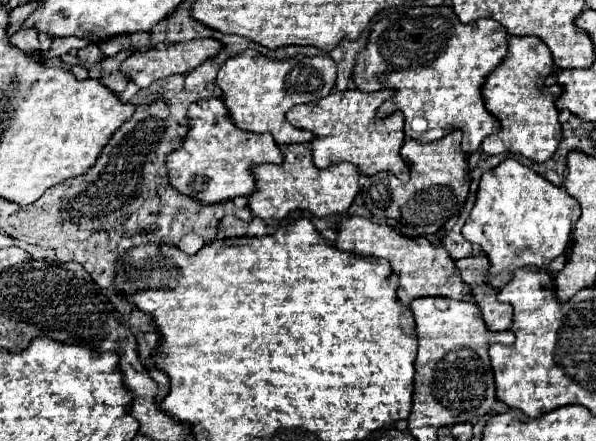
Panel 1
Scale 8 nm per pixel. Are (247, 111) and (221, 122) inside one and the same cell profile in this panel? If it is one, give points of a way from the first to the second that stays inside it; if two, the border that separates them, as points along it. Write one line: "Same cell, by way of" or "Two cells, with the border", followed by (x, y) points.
Two cells, with the border (222, 98), (226, 108), (230, 111), (234, 124), (238, 128), (249, 130), (254, 134), (271, 134), (274, 140), (281, 146), (281, 149), (283, 149)

